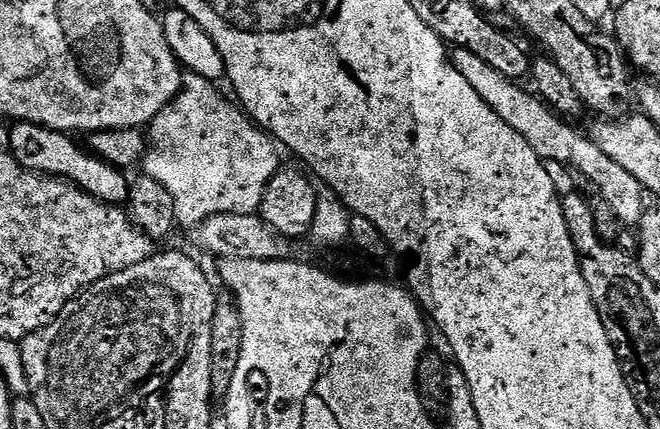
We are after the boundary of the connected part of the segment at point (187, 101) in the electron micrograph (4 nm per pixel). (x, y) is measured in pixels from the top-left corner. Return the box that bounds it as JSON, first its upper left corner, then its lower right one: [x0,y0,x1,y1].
[143,74,282,226]

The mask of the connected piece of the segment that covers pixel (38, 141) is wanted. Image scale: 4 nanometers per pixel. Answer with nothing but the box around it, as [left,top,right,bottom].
[10,123,130,206]

